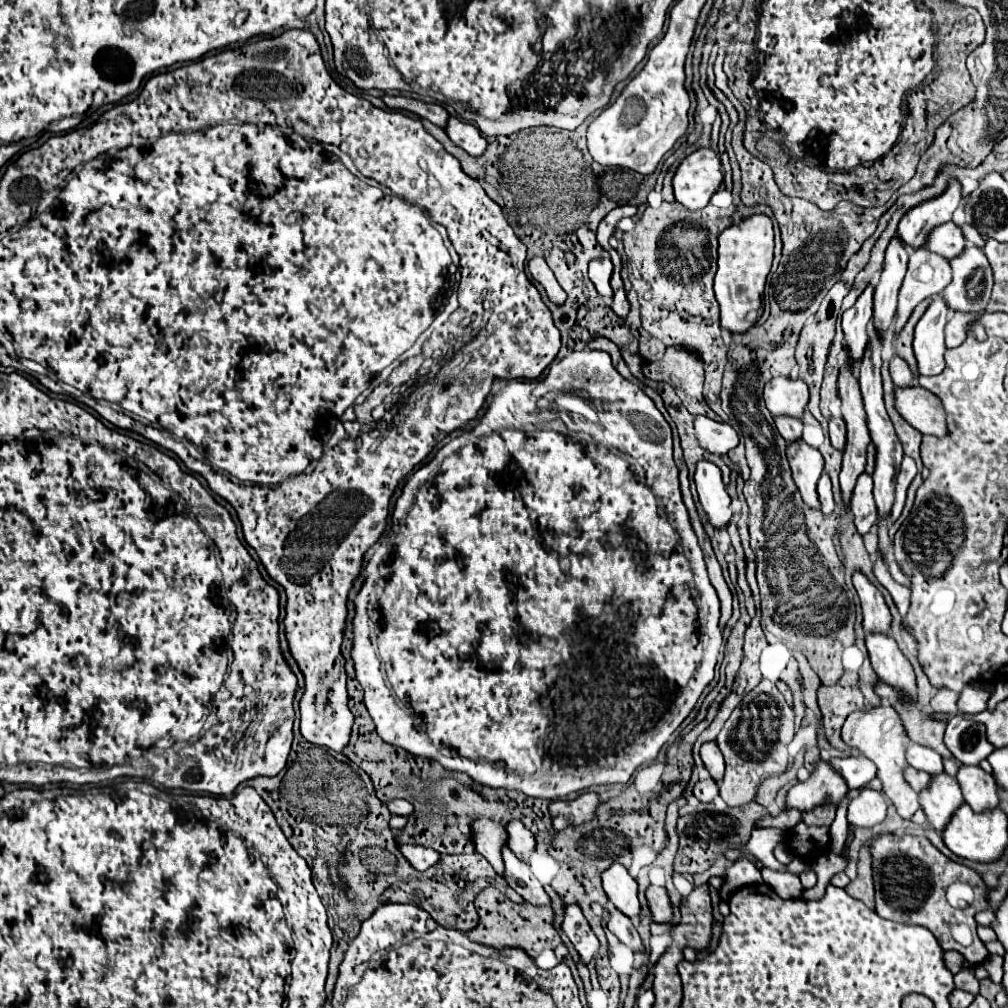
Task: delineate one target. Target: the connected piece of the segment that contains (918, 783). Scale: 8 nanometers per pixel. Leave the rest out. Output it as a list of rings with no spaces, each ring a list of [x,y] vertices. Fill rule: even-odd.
[[[905,767],[905,781],[915,789],[915,791],[921,791],[925,789],[925,785],[929,785],[929,773],[921,773],[913,767]]]

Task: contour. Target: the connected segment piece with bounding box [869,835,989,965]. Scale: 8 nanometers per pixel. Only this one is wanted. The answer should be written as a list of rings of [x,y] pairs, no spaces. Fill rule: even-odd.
[[[879,835],[877,839],[873,839],[869,843],[869,851],[871,851],[871,859],[873,859],[875,911],[879,917],[889,919],[889,921],[897,921],[897,923],[921,925],[921,927],[929,929],[937,937],[941,949],[959,951],[971,965],[981,965],[989,957],[989,951],[985,949],[985,945],[979,941],[977,935],[975,935],[975,941],[971,947],[961,947],[949,935],[949,925],[953,921],[967,921],[967,925],[975,931],[975,927],[977,927],[975,913],[987,909],[987,901],[985,901],[987,887],[985,887],[979,873],[975,873],[967,865],[961,865],[961,863],[947,859],[941,851],[937,851],[931,845],[931,841],[927,837]],[[955,881],[969,883],[975,891],[973,905],[963,911],[953,909],[945,899],[947,887]]]

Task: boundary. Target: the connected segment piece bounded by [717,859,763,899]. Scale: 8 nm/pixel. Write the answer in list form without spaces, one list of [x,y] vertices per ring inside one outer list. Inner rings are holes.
[[[737,859],[733,861],[733,865],[729,865],[725,869],[725,875],[723,875],[723,885],[717,889],[719,897],[725,899],[729,897],[737,887],[743,887],[743,885],[755,885],[755,883],[761,883],[761,873],[759,869],[749,861],[749,859]]]

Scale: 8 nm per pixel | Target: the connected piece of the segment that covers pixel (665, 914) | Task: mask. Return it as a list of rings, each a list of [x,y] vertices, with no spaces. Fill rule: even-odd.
[[[649,885],[645,891],[645,897],[647,897],[647,907],[651,911],[651,919],[655,923],[669,923],[673,915],[671,915],[671,903],[665,887]]]

